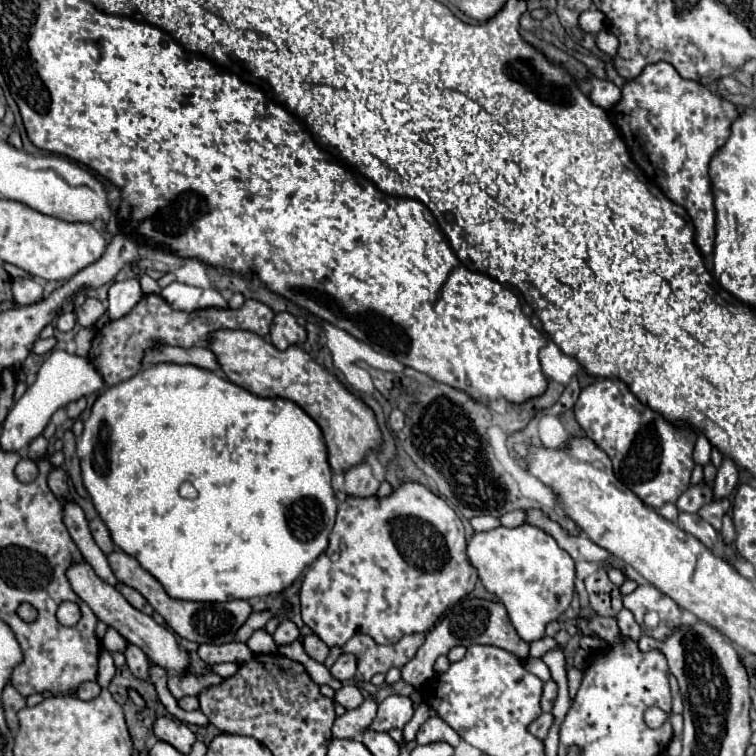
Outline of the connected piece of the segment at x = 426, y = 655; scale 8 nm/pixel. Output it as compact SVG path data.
M469 597L469 599L459 601L453 609L449 609L445 613L445 617L427 633L425 643L421 645L417 655L401 669L401 675L415 689L423 689L423 685L427 685L427 681L431 681L431 677L435 677L433 665L435 665L435 659L439 655L447 655L449 649L453 649L457 645L469 647L469 645L475 645L475 643L501 647L501 649L513 653L515 657L519 657L521 661L529 657L529 643L523 641L517 635L515 627L511 625L511 619L509 619L509 613L507 613L505 605L501 601L487 601L487 599Z

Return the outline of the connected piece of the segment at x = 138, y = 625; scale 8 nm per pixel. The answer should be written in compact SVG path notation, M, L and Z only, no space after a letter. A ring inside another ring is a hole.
M83 561L79 565L71 565L71 569L67 569L67 579L71 583L71 589L91 607L91 611L97 615L99 621L107 623L109 627L115 627L129 643L141 647L155 665L159 665L167 671L177 671L177 673L183 673L187 669L187 665L189 665L187 651L183 651L177 645L173 633L169 629L157 625L153 621L153 617L149 617L145 613L139 613L139 609L135 609L113 585L99 579L89 563Z

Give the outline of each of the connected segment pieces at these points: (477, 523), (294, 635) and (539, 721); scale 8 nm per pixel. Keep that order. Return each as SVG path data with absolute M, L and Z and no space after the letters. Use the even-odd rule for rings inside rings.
M479 515L471 519L471 525L475 531L487 531L487 529L495 529L499 525L499 521L493 515Z
M281 619L279 625L277 625L277 629L275 629L275 633L273 633L273 639L275 639L277 645L287 645L287 643L299 639L299 631L297 631L297 627L295 627L293 621Z
M543 713L543 715L539 715L539 717L529 725L529 733L533 733L537 739L544 741L545 737L547 737L547 731L549 731L549 727L551 727L551 723L553 723L553 715L551 715L551 713Z

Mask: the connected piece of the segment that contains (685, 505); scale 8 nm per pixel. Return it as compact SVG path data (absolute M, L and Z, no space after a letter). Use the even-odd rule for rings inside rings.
M701 481L699 485L691 485L677 501L679 511L687 511L687 513L697 513L703 505L709 505L715 501L713 495L713 483Z

